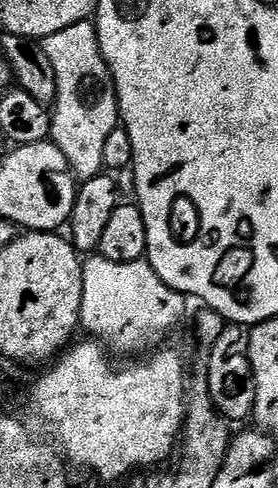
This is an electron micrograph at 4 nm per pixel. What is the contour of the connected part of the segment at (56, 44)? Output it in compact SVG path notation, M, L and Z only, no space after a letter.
M82 21L42 38L44 54L55 67L57 98L52 105L51 141L68 159L77 179L90 180L104 170L105 139L119 127L121 112L111 70L100 50L97 25Z

